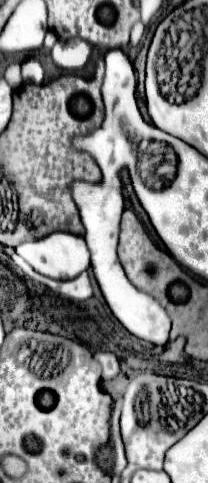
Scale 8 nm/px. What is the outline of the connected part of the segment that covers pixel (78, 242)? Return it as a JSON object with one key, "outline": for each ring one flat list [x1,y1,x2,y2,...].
{"outline":[[64,231,50,233,36,241,26,241,16,247,16,253,24,261,28,261,34,271,38,271,46,277,52,277,52,279,74,279,76,275,80,275,82,271,86,271,90,267,90,253,88,253,86,241,80,235,64,233]]}

